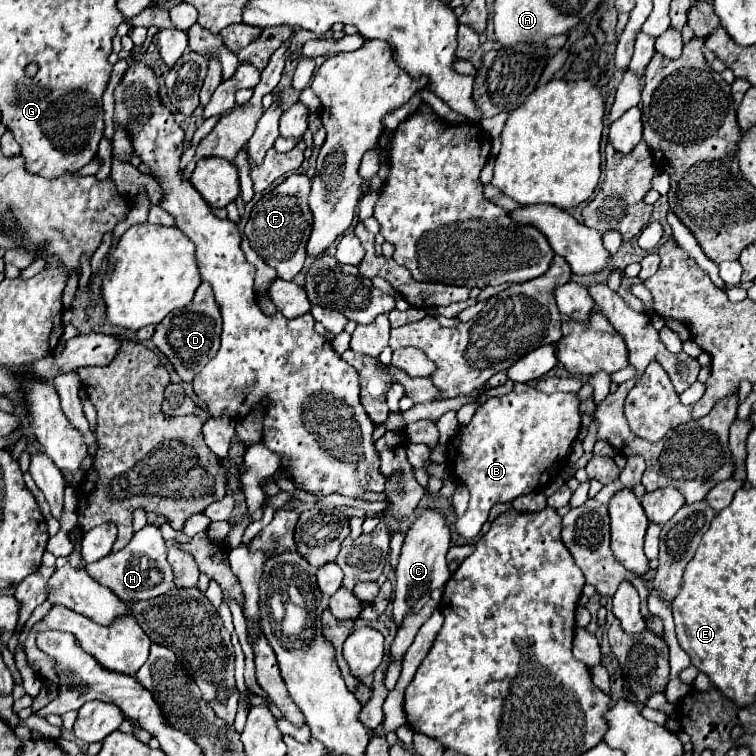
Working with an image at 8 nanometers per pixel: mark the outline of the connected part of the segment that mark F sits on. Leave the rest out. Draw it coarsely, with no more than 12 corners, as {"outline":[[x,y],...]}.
{"outline":[[292,174],[252,208],[246,238],[280,278],[304,264],[310,178]]}

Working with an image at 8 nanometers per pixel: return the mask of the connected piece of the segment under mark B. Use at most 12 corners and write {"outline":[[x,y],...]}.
{"outline":[[514,384],[448,444],[470,540],[494,502],[544,486],[580,432],[578,394]]}

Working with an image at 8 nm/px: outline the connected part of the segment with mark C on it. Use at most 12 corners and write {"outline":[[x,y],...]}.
{"outline":[[424,510],[396,566],[392,618],[402,626],[444,588],[450,530]]}

